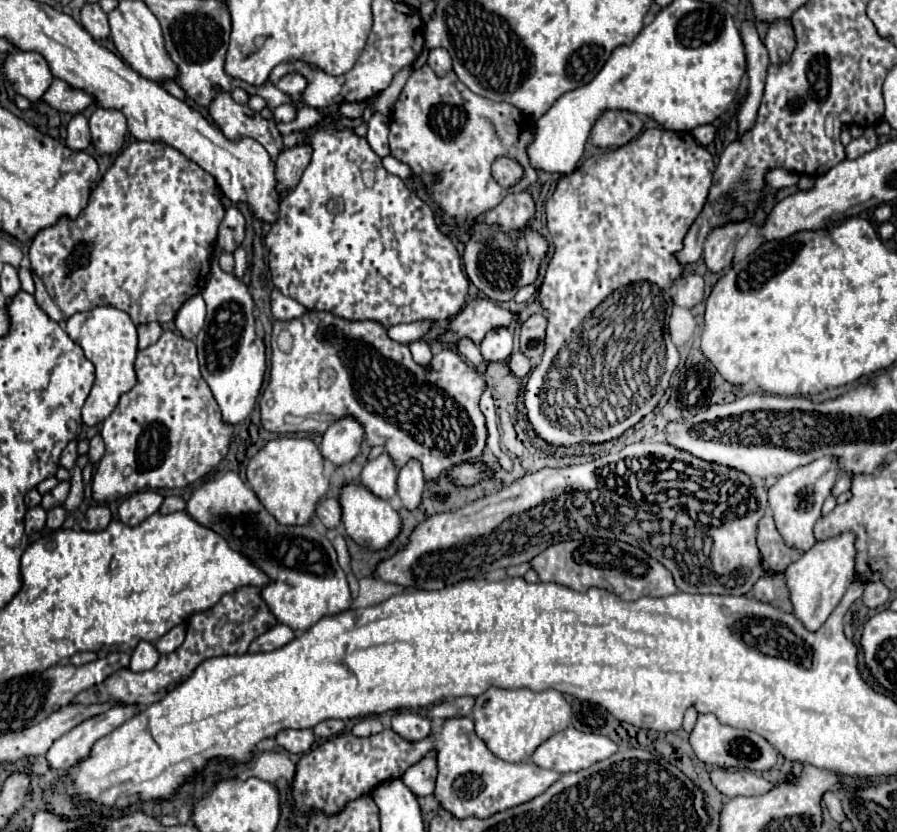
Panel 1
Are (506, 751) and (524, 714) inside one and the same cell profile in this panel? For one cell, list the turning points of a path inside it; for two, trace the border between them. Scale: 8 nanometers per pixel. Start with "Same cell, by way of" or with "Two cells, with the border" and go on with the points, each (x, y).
Same cell, by way of (510, 742)

